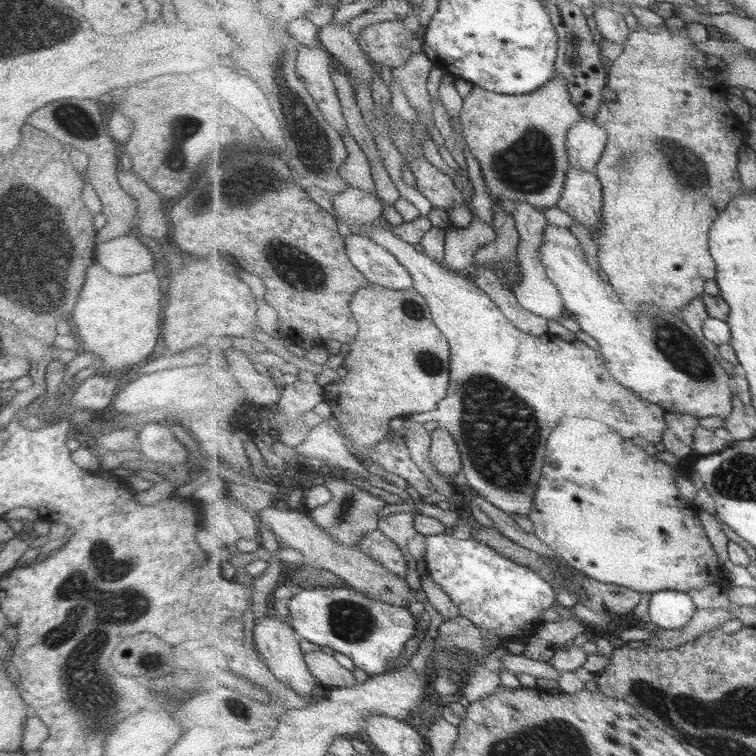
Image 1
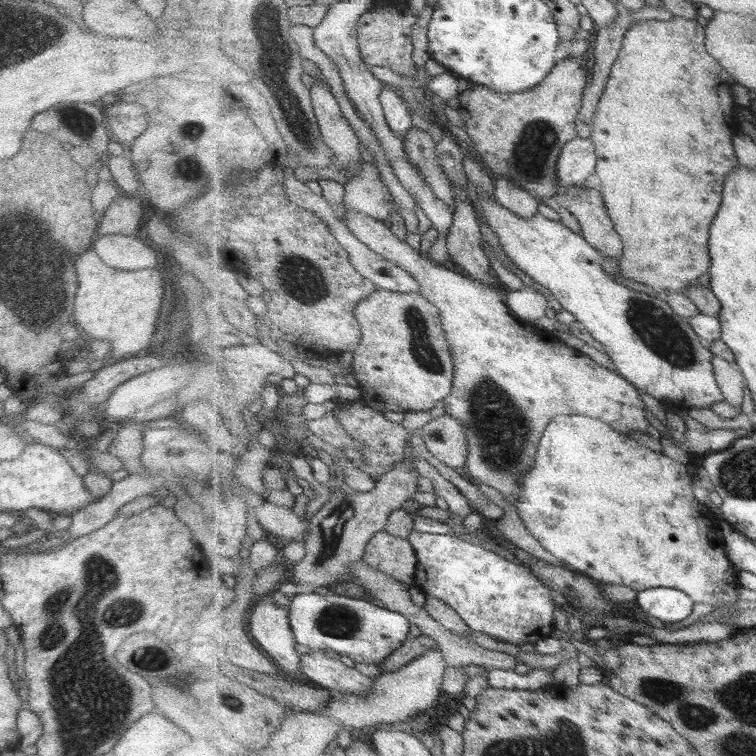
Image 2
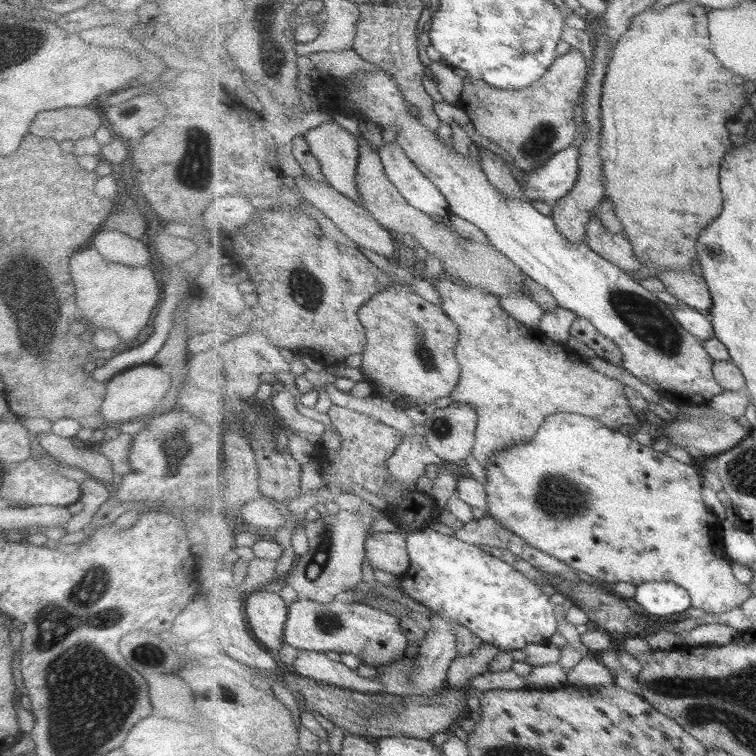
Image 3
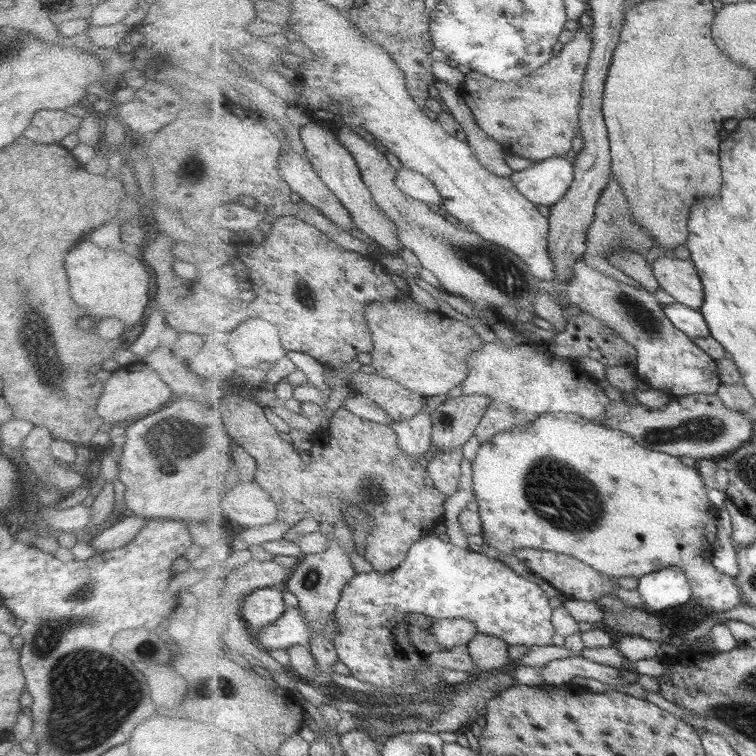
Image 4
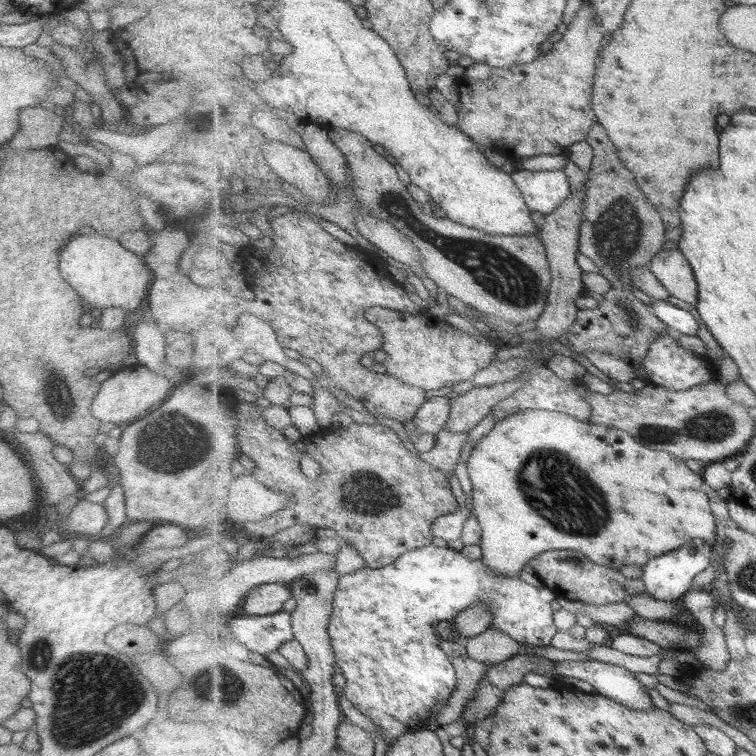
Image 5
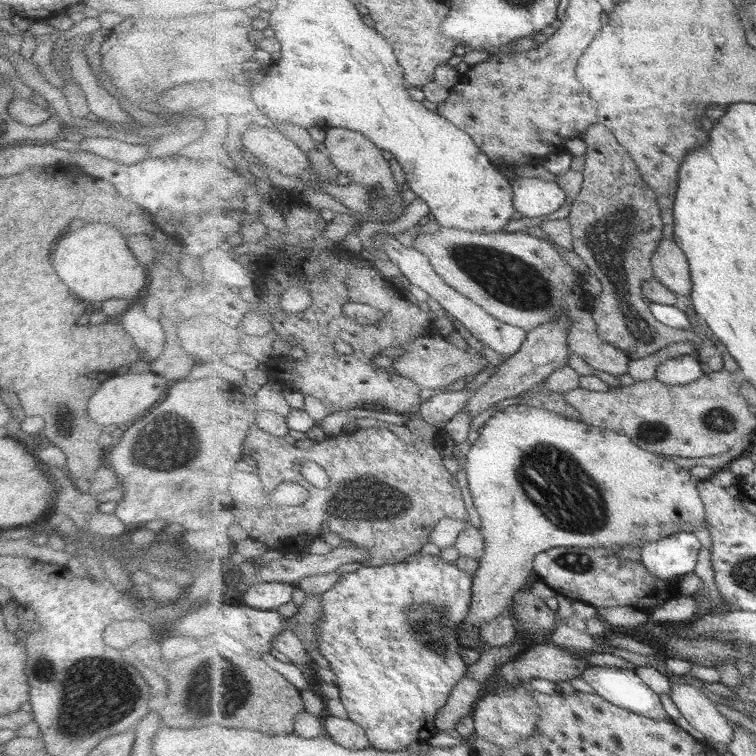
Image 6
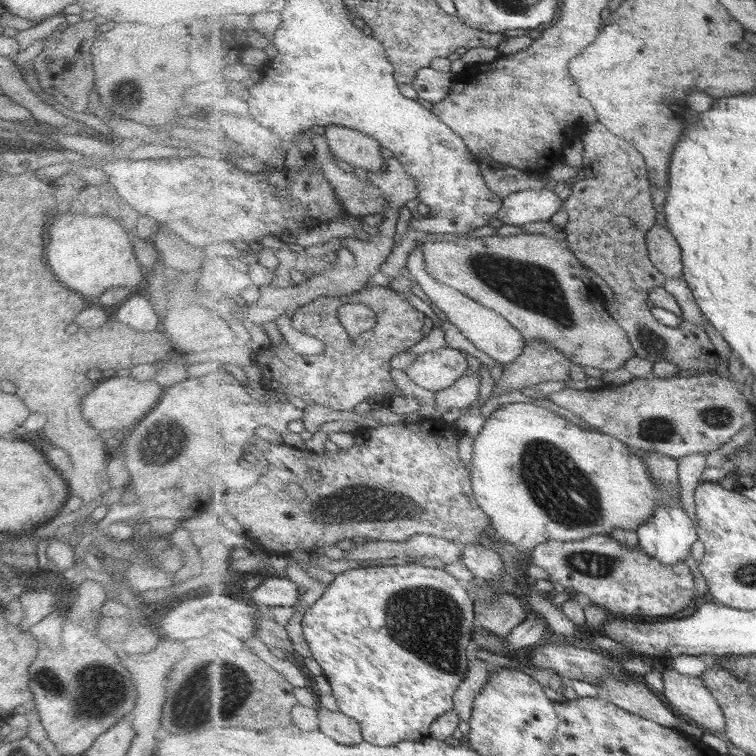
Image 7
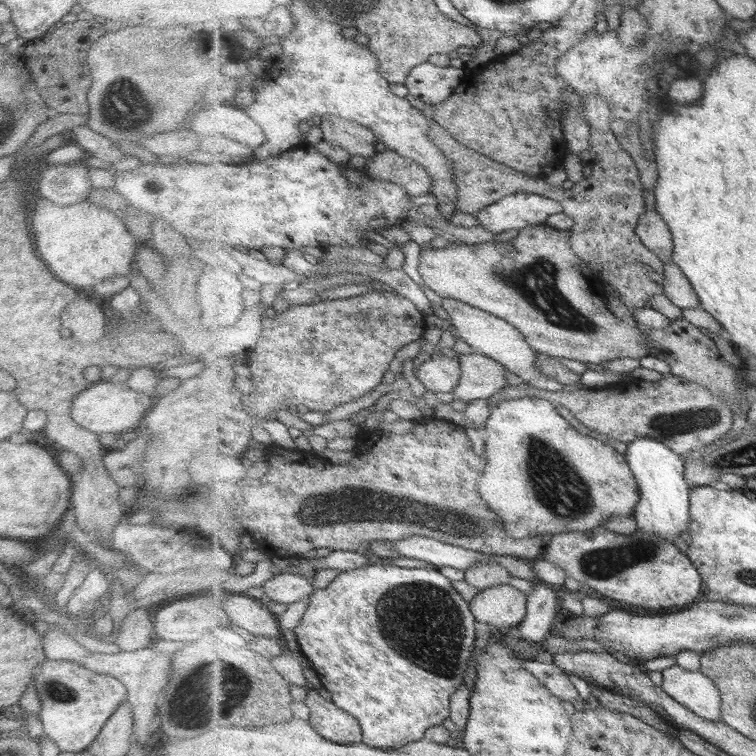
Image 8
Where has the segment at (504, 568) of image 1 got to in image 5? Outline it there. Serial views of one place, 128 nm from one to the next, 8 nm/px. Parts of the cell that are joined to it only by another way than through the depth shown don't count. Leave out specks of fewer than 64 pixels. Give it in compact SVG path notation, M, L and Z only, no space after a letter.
M427 546L425 548L417 548L410 550L409 552L402 554L397 562L393 564L374 569L371 567L365 567L357 572L347 574L339 579L339 586L337 587L335 598L334 598L334 611L332 614L332 621L330 624L330 637L331 642L335 651L336 664L341 668L344 677L346 678L345 694L344 696L365 715L371 723L374 723L377 727L383 731L385 739L387 739L389 746L395 743L399 737L413 733L415 731L421 731L427 723L429 718L429 710L444 704L445 700L448 700L456 689L457 673L455 665L452 660L443 660L443 652L439 654L433 654L431 652L431 638L433 638L433 628L443 622L443 620L453 621L462 610L472 608L473 602L489 602L493 604L492 613L494 614L493 627L501 629L506 632L511 638L517 639L517 642L521 644L529 644L534 646L549 646L552 643L553 637L558 633L559 627L555 624L555 610L551 608L551 602L557 599L558 596L545 584L541 586L532 586L523 582L519 577L511 578L510 576L500 576L496 574L494 570L490 569L482 559L474 560L467 558L461 551L455 551L449 548L437 548L437 546Z

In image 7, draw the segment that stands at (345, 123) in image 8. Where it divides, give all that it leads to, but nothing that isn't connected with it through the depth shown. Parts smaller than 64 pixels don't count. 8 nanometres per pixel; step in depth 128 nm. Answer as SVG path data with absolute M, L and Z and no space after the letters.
M329 125L324 135L327 137L330 150L337 158L349 162L355 168L380 171L384 160L381 154L379 139L351 127Z

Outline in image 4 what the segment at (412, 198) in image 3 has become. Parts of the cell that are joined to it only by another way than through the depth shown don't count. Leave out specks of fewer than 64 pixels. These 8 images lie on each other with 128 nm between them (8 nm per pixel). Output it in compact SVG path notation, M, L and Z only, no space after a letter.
M401 167L398 170L396 182L405 194L424 203L437 205L441 210L443 209L442 196L439 194L439 189L424 174Z

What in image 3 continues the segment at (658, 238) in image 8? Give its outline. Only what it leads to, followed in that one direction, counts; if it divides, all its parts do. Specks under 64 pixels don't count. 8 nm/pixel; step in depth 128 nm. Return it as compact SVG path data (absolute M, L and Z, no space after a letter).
M665 270L656 278L678 302L687 304L710 318L715 302L704 276L687 270Z

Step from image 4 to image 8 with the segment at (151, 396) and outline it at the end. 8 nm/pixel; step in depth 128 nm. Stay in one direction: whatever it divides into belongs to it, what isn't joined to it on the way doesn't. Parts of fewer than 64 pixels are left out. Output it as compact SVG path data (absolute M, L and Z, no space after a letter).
M100 380L90 384L72 401L70 417L75 424L95 434L113 434L119 436L138 425L153 405L155 397L147 397L141 392L135 392L126 386L126 382L115 383L110 380Z

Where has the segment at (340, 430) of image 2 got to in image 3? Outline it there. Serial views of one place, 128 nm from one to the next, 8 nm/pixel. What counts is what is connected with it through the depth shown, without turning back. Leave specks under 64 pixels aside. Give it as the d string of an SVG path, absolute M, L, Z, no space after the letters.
M275 393L271 401L273 407L285 422L285 427L289 430L300 434L321 436L328 429L325 423L318 422L316 418L307 418L300 414L295 405L295 398L289 402L289 400L279 398L279 393Z

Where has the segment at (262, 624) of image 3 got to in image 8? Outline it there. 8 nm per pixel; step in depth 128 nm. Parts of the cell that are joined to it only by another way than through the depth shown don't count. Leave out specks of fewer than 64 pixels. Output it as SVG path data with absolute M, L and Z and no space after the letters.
M288 571L280 572L263 587L267 599L287 605L305 601L316 591L313 579Z

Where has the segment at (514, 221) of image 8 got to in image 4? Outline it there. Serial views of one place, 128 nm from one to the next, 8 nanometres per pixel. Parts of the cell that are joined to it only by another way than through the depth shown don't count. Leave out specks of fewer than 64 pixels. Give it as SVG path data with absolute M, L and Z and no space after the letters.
M563 156L534 163L527 170L514 171L512 180L531 202L552 207L573 184L574 163Z

